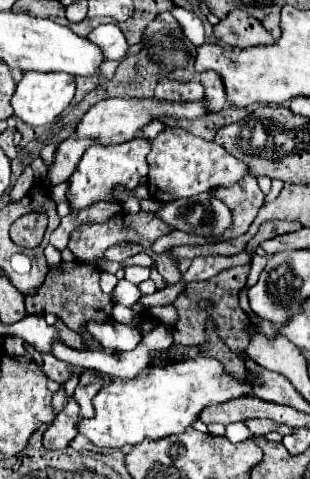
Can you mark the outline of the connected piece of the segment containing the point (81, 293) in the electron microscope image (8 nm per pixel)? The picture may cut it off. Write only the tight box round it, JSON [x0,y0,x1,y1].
[25,262,112,330]

